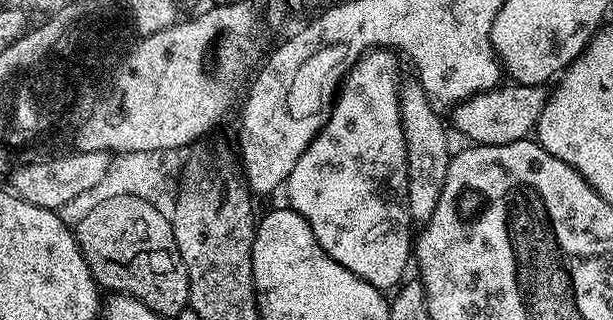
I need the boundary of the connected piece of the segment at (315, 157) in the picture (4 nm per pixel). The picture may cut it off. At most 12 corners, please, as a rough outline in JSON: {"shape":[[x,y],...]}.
{"shape":[[365,52],[287,203],[381,290],[414,252],[397,53]]}

